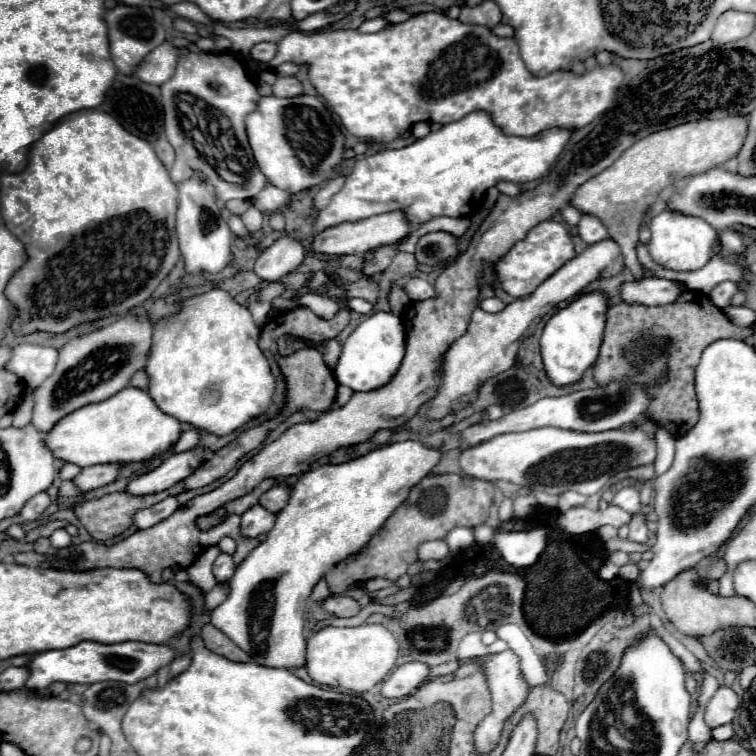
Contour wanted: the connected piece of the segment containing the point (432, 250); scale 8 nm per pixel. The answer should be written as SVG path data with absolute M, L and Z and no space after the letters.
M432 232L418 240L416 244L416 260L420 264L440 264L448 258L454 258L458 254L456 238L446 232Z

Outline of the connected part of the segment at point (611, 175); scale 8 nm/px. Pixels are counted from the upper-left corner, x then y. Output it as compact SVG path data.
M726 116L720 120L698 120L654 132L630 146L610 168L582 184L578 192L574 192L570 204L580 214L600 218L612 238L622 246L624 264L630 268L636 280L644 280L644 268L636 256L636 246L640 242L638 230L644 222L644 210L650 208L658 194L674 182L686 176L708 172L710 168L722 166L726 160L734 158L744 144L746 128L748 122L744 116Z

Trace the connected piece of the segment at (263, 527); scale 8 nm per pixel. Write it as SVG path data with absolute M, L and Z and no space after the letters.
M258 504L242 514L242 524L240 524L242 536L256 538L260 534L266 534L274 526L274 520L276 520L276 516Z

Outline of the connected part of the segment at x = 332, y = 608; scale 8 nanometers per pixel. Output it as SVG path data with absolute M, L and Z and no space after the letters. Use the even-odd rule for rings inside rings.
M340 594L330 596L330 598L326 598L326 600L320 600L320 606L322 606L326 612L334 614L334 616L354 616L354 614L360 610L360 606L358 606L358 602L356 602L354 598L350 598L350 596L340 596Z

